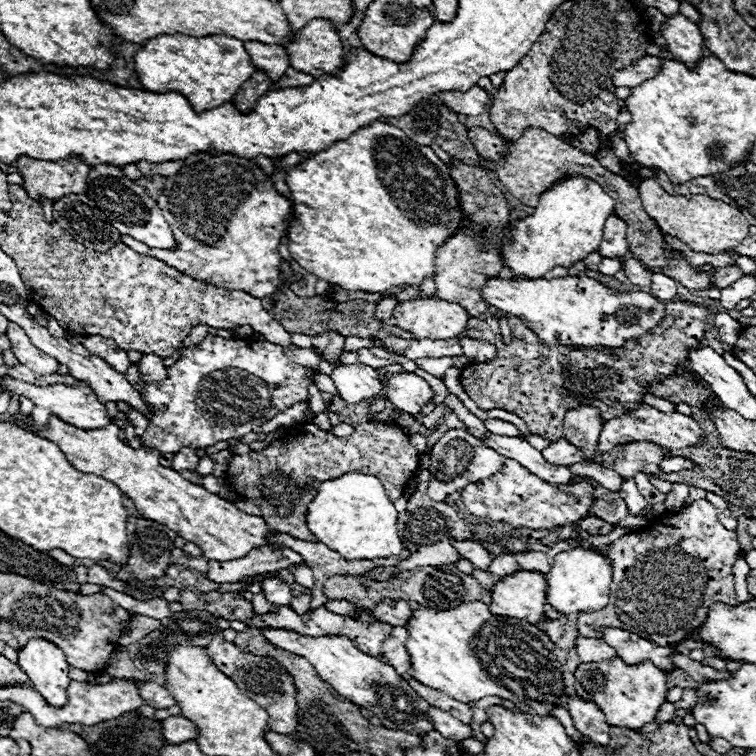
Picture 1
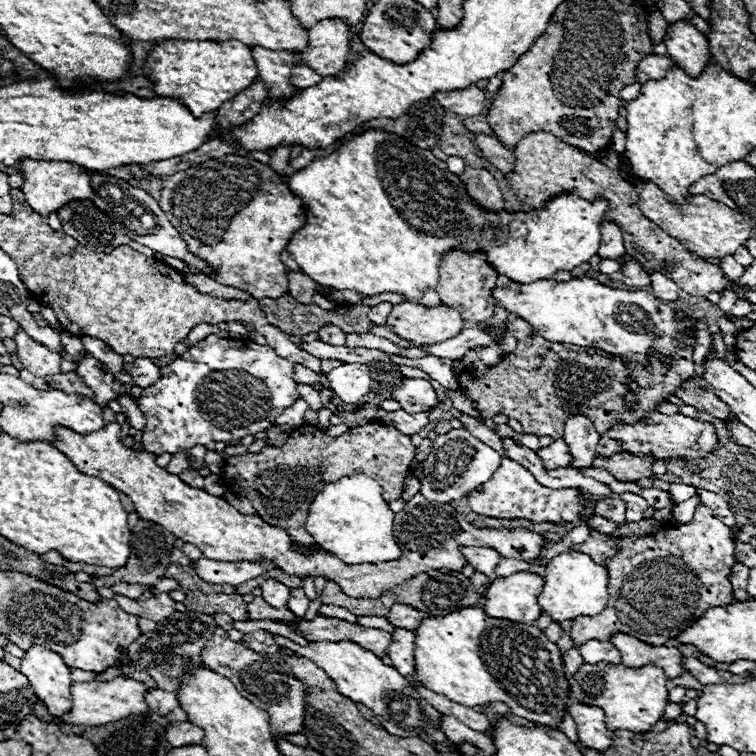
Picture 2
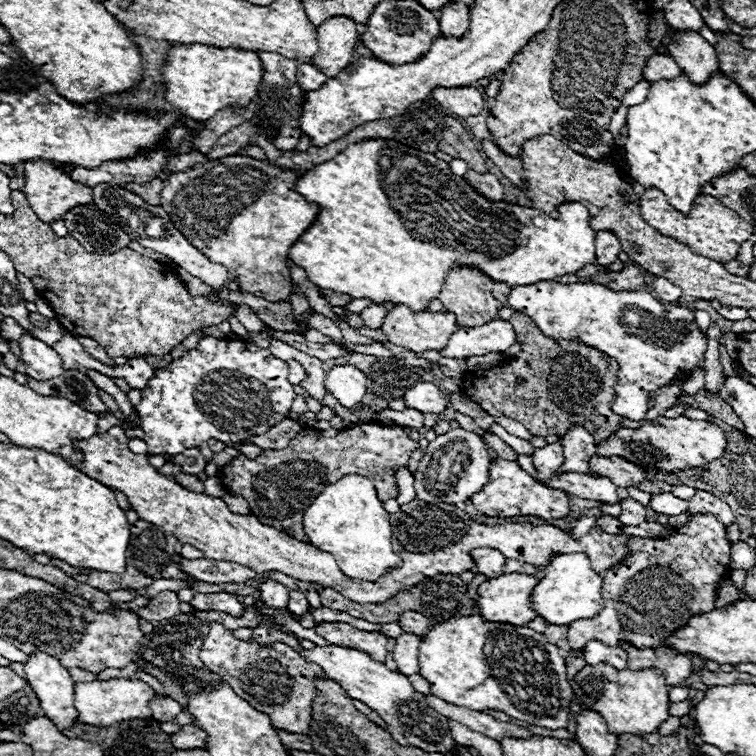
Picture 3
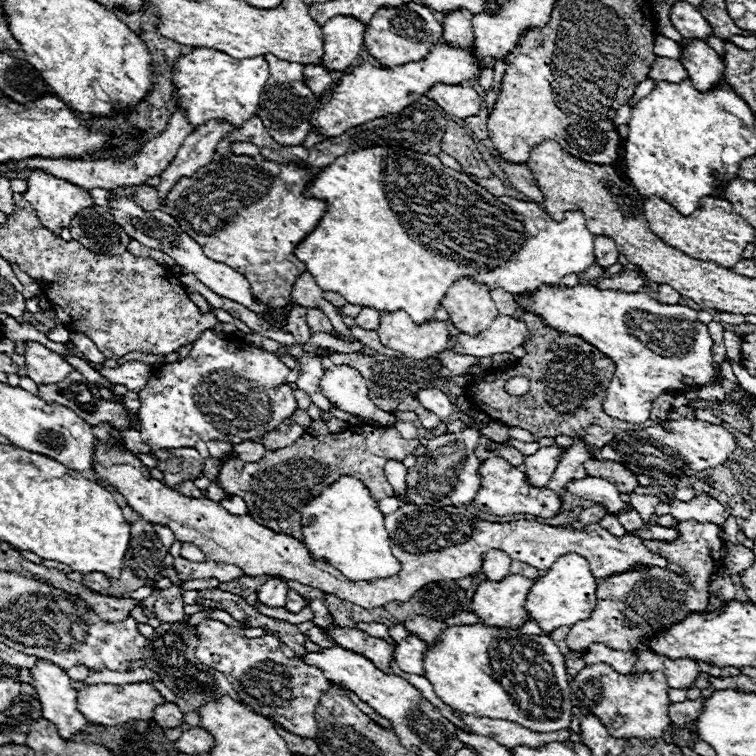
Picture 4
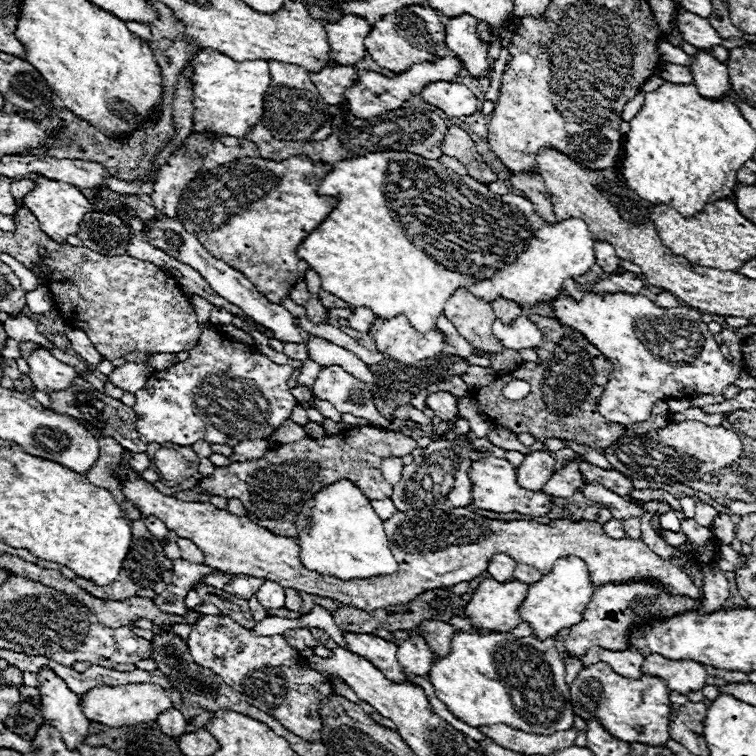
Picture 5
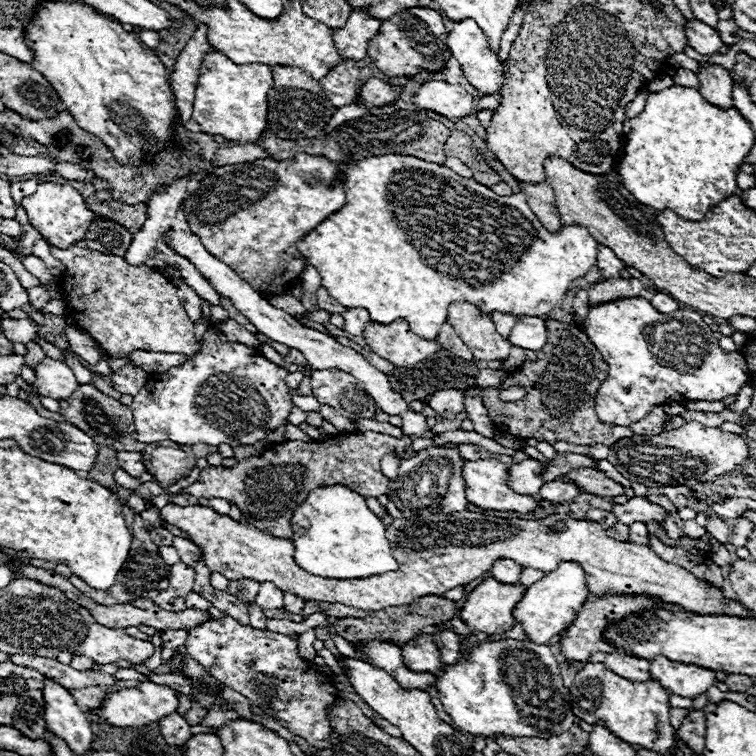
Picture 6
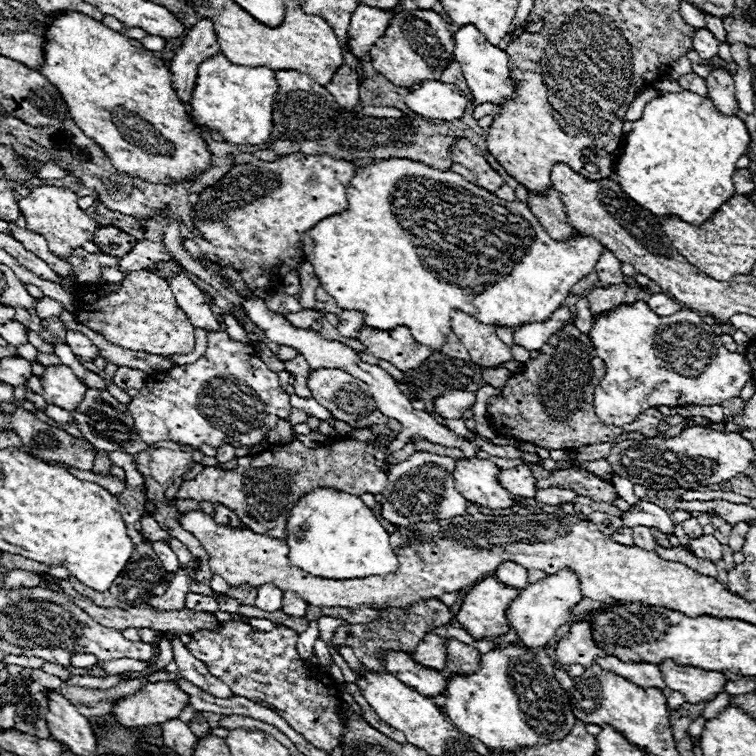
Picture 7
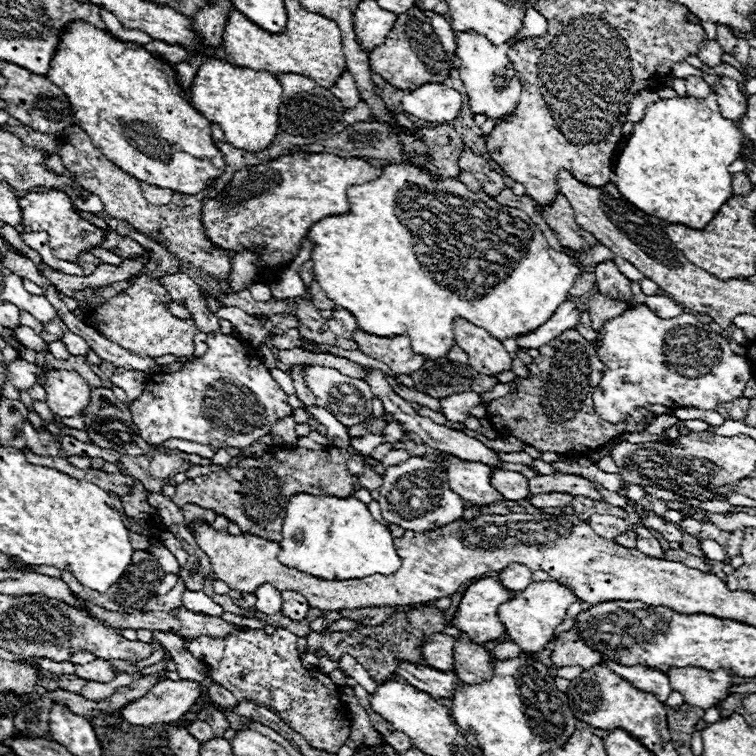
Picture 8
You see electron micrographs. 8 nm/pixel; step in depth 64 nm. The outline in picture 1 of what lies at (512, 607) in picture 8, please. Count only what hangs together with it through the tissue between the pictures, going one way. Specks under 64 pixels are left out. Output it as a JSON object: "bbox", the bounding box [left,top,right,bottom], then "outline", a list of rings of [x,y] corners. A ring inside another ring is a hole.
{"bbox":[546,548,612,616],"outline":[[[574,548],[570,552],[560,552],[554,558],[550,572],[546,574],[546,604],[552,606],[562,616],[576,612],[596,612],[608,604],[610,582],[612,582],[612,566],[606,556],[596,554],[592,550]]]}

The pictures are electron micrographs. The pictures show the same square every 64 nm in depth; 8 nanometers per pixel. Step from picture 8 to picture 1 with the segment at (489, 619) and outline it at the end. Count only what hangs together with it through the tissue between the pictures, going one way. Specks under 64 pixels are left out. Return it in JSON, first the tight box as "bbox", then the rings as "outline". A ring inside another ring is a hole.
{"bbox":[492,570,546,624],"outline":[[[520,570],[504,576],[492,588],[492,614],[522,618],[536,624],[544,618],[546,608],[546,578],[540,572]]]}

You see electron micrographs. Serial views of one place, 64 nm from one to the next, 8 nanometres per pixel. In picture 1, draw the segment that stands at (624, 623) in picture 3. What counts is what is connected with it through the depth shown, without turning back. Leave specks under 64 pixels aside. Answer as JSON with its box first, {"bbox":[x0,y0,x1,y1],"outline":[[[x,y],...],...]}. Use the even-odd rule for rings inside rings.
{"bbox":[578,500,740,646],"outline":[[[698,500],[676,514],[656,516],[646,528],[614,540],[608,552],[610,562],[614,562],[614,586],[610,586],[610,602],[598,612],[578,614],[578,636],[602,638],[598,630],[614,626],[622,630],[634,630],[634,634],[640,638],[650,638],[650,642],[658,642],[660,646],[674,646],[706,620],[706,612],[712,602],[722,602],[728,606],[738,604],[732,576],[732,564],[740,556],[738,536],[720,524],[714,506],[708,500]]]}

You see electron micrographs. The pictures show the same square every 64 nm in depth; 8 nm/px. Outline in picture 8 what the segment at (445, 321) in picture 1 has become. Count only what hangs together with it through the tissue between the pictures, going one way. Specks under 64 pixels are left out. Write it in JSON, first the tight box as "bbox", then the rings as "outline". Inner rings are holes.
{"bbox":[352,330,424,374],"outline":[[[356,330],[352,334],[352,340],[358,344],[358,350],[366,356],[384,362],[394,374],[412,374],[422,368],[424,358],[412,354],[410,350],[410,338],[394,336],[394,338],[380,338],[374,334],[366,334],[362,330]]]}

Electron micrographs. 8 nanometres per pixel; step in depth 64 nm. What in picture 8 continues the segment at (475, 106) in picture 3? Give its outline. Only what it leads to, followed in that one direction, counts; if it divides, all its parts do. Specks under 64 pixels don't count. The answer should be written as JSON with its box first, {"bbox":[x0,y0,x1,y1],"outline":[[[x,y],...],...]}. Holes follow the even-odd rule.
{"bbox":[402,84,462,124],"outline":[[[424,84],[402,98],[402,108],[418,120],[446,124],[458,118],[462,96],[444,84]]]}

